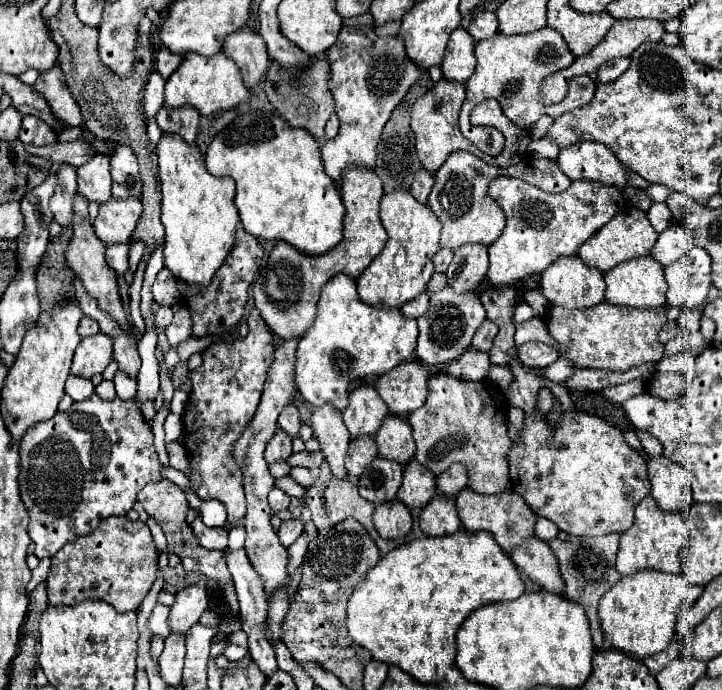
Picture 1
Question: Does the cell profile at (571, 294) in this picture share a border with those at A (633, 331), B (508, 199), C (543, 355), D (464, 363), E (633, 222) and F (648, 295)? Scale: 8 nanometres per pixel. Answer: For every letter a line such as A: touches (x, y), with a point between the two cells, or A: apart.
A: touches (576, 308)
B: touches (558, 258)
C: apart
D: apart
E: touches (589, 265)
F: touches (605, 287)

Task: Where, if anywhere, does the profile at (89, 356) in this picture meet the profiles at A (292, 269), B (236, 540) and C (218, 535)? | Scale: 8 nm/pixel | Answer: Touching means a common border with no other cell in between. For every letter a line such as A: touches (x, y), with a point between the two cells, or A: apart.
A: apart
B: apart
C: apart

